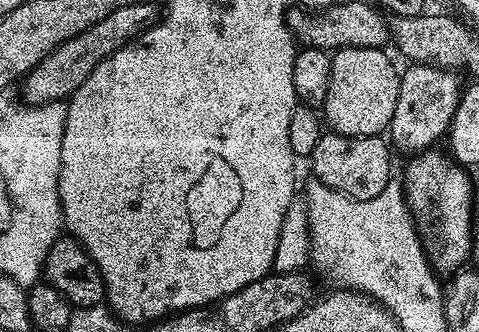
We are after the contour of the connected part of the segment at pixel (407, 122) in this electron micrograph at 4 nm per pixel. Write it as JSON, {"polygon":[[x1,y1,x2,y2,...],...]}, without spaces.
{"polygon":[[418,63,403,68,400,75,398,101,394,105,394,117,390,128,390,143,397,152,415,153,431,148,445,138,452,126,452,115,460,104,462,83,451,70,433,67,430,63]]}

